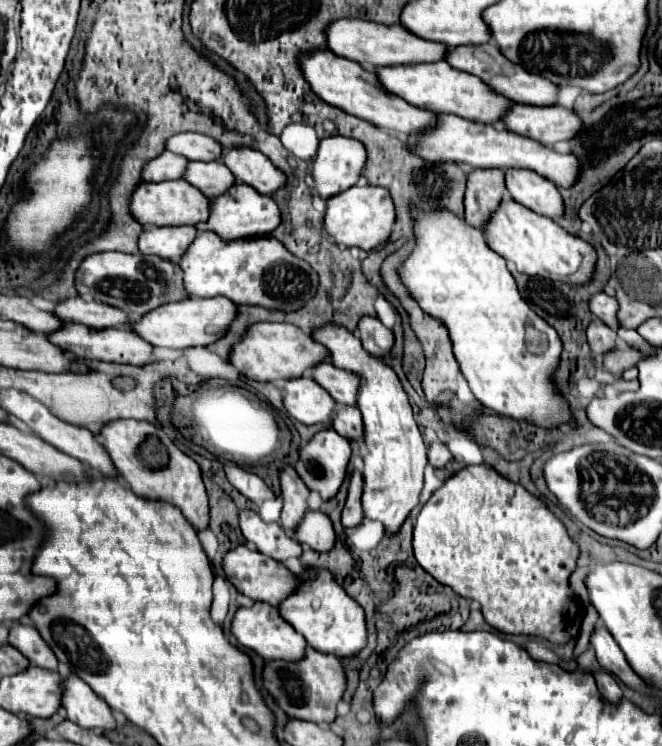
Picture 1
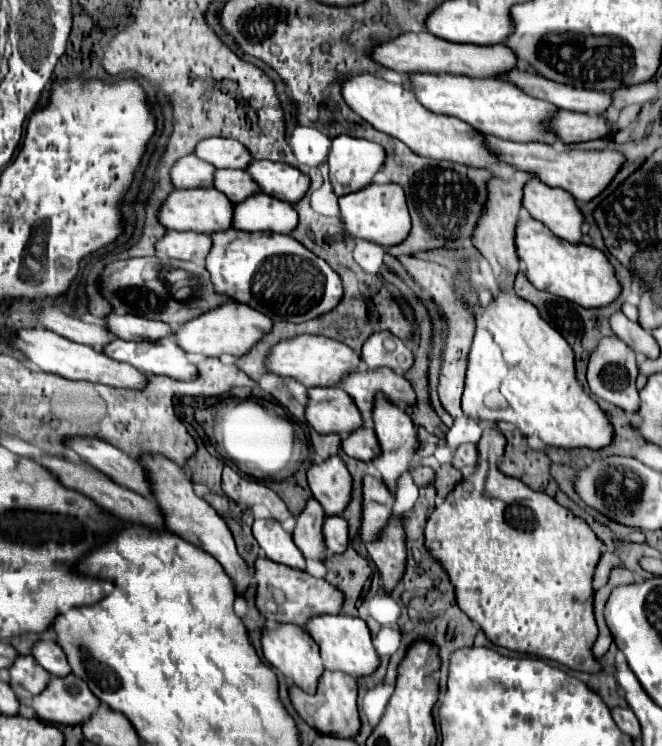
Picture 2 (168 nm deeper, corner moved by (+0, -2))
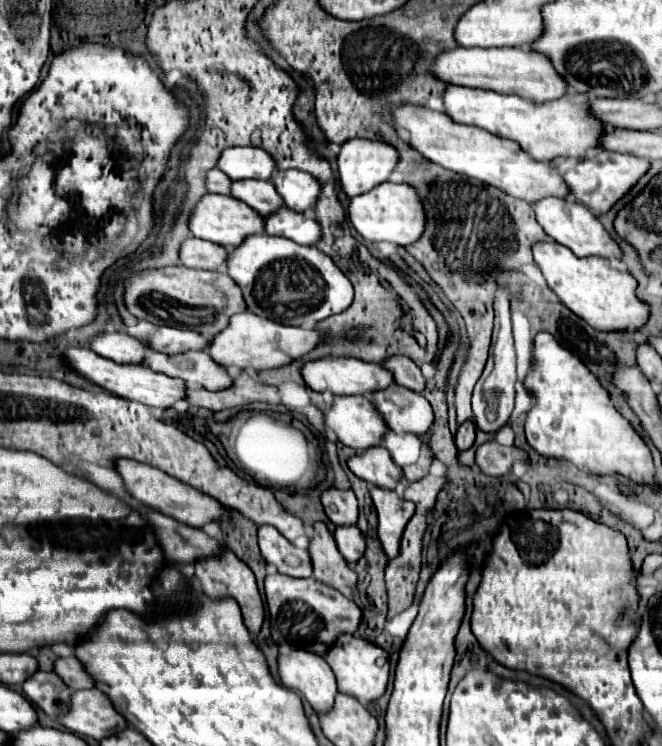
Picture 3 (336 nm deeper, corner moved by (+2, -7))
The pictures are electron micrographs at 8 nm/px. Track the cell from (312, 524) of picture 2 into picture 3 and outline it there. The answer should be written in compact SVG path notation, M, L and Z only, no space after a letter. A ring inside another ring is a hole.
M324 521L312 525L308 553L312 559L312 577L316 581L344 593L350 591L350 587L356 583L356 573L340 555L336 541Z

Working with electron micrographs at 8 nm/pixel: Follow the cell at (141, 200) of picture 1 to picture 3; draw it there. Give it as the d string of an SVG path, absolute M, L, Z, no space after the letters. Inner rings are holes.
M210 193L204 195L196 203L196 207L194 207L192 215L190 215L188 227L190 227L194 237L218 243L222 247L236 247L248 235L264 233L264 223L262 223L260 213L256 213L254 209L250 209L248 205L244 205L242 201L238 201L238 199L230 197L230 195L210 195Z

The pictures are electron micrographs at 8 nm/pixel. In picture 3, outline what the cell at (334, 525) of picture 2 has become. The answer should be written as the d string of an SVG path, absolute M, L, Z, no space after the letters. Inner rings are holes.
M356 525L336 527L334 539L336 539L336 545L338 545L342 557L346 559L346 563L350 567L354 567L354 563L364 555L364 549L366 549L366 541L364 541L360 529Z

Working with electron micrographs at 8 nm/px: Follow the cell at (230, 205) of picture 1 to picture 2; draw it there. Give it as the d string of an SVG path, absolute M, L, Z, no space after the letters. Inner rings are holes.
M256 192L248 200L234 206L234 228L246 232L272 230L290 234L298 226L298 214L292 204L276 200L264 192Z

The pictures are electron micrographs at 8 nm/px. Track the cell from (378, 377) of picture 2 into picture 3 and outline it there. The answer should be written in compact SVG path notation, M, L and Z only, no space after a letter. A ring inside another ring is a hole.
M392 385L390 389L374 393L370 399L384 423L394 433L424 433L434 421L434 413L430 403L424 399L422 393L414 393L402 385ZM398 395L398 401L392 401L392 397Z

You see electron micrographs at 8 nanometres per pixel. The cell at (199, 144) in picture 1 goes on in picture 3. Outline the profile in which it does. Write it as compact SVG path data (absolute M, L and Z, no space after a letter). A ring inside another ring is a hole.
M228 147L216 167L230 179L270 179L276 171L272 157L260 147Z

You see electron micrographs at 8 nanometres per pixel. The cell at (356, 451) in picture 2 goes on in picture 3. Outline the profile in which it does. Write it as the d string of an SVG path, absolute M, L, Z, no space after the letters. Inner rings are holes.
M370 447L364 453L350 457L348 467L360 479L382 489L394 489L396 481L402 477L400 467L396 467L384 447Z

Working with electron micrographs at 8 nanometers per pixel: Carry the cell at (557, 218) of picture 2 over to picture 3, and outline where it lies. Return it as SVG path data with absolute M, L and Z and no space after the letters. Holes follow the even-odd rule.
M544 197L544 199L536 201L532 207L534 207L534 213L536 213L536 221L538 221L538 225L542 225L544 233L548 237L552 237L554 241L558 241L560 245L566 245L568 249L572 249L578 257L596 255L596 257L620 259L618 245L610 239L610 235L606 233L602 223L584 205L580 205L572 199L560 199L560 197L548 197L546 199Z

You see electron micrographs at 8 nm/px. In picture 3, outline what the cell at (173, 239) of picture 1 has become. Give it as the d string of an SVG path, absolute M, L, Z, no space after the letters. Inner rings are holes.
M188 237L180 245L180 257L178 265L186 265L192 269L208 269L208 271L220 271L226 263L228 251L222 245Z

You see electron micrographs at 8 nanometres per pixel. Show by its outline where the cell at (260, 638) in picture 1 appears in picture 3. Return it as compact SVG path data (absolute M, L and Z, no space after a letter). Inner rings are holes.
M304 649L278 655L278 673L282 685L298 691L314 711L326 713L332 707L338 689L334 673L322 655L306 653Z

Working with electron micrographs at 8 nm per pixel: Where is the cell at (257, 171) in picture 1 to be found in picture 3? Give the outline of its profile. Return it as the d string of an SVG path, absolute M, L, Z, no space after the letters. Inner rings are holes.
M290 169L290 171L278 171L270 179L278 191L278 195L284 199L288 209L294 211L308 211L320 193L318 181L302 171Z

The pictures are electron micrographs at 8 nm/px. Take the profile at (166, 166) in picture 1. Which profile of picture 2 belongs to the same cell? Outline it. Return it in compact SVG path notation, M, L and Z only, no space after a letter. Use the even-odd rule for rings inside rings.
M194 154L180 158L172 168L172 182L176 188L212 188L216 168Z

